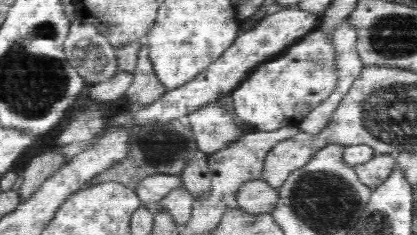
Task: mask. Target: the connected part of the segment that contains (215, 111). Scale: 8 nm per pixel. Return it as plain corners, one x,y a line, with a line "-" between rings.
210,102
183,119
192,129
198,149
206,155
228,147
246,134
219,102

